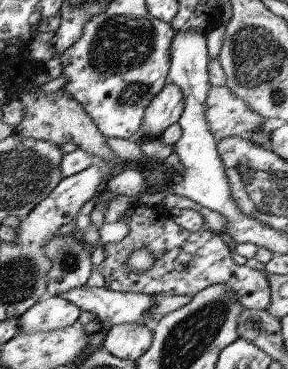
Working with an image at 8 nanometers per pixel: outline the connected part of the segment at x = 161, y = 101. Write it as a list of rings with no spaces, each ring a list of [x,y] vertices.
[[[165,83],[160,93],[150,101],[142,117],[144,140],[158,138],[164,130],[177,123],[182,114],[184,99],[174,83]]]

